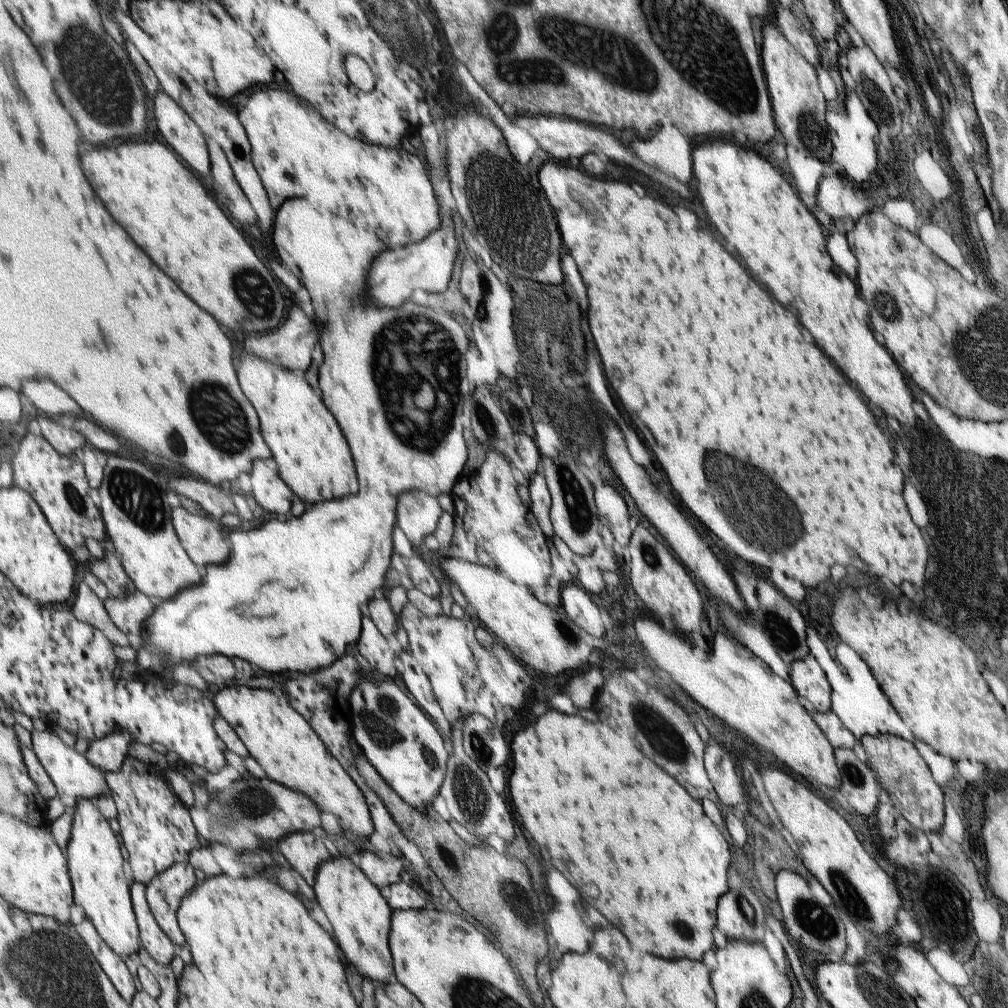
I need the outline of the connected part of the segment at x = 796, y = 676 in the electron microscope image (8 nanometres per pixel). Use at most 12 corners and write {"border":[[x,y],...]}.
{"border":[[811,654],[794,661],[797,695],[816,712],[832,709],[831,686]]}

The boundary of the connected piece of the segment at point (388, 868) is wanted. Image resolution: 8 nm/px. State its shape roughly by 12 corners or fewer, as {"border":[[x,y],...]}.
{"border":[[360,850],[360,866],[384,892],[401,876],[394,862]]}

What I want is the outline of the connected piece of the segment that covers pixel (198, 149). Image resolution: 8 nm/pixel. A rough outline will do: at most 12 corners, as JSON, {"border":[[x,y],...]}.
{"border":[[170,94],[156,96],[168,144],[200,174],[212,176],[204,130]]}

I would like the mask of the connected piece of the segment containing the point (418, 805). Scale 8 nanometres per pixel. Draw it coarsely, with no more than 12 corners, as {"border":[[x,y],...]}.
{"border":[[390,680],[352,703],[361,752],[424,813],[449,742]]}

